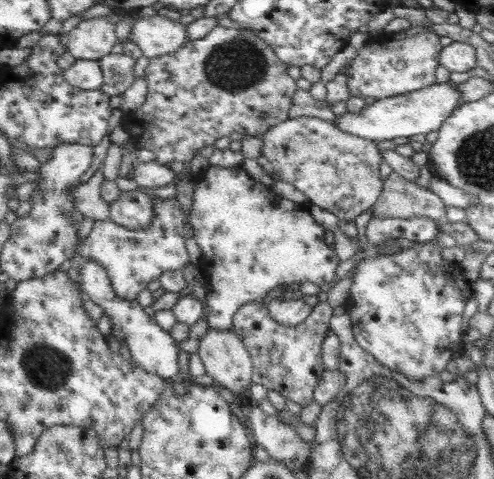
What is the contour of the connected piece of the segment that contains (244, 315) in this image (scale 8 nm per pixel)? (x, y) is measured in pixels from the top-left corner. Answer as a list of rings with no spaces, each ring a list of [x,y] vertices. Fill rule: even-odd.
[[[263,302],[244,304],[232,316],[232,332],[248,349],[252,362],[251,382],[262,384],[266,390],[275,390],[283,398],[303,407],[312,401],[315,383],[324,371],[321,362],[321,343],[329,330],[332,306],[318,302],[302,323],[286,327],[276,323],[267,313]]]

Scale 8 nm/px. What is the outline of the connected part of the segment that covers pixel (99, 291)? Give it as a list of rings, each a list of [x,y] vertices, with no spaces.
[[[95,260],[85,261],[80,270],[81,289],[87,294],[87,299],[99,305],[104,313],[111,320],[111,328],[115,334],[116,341],[127,346],[131,352],[131,358],[135,359],[145,370],[151,371],[162,379],[170,381],[177,374],[181,374],[179,370],[179,352],[182,351],[180,343],[171,336],[170,331],[163,330],[155,317],[148,316],[142,307],[132,301],[122,299],[113,288],[111,279],[107,270],[101,268],[99,262]]]

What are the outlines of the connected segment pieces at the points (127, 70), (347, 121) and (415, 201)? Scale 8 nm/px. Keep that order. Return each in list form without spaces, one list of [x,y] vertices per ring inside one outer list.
[[[109,54],[101,59],[99,64],[101,64],[105,77],[105,84],[101,90],[109,96],[123,95],[136,82],[133,68],[137,60],[131,56]]]
[[[449,81],[436,82],[427,88],[406,92],[404,95],[375,99],[373,103],[365,104],[357,114],[347,111],[341,113],[336,116],[332,124],[342,132],[374,142],[391,140],[400,136],[408,138],[413,135],[426,135],[429,132],[437,131],[459,103],[461,103],[459,91],[452,87]]]
[[[393,171],[382,180],[382,185],[383,188],[372,206],[372,216],[444,220],[446,206],[429,189],[404,180]]]

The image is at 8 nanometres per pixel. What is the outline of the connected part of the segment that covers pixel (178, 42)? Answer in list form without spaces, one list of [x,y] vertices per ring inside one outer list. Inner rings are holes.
[[[165,16],[140,18],[131,32],[133,43],[149,60],[179,52],[189,42],[185,24]]]

